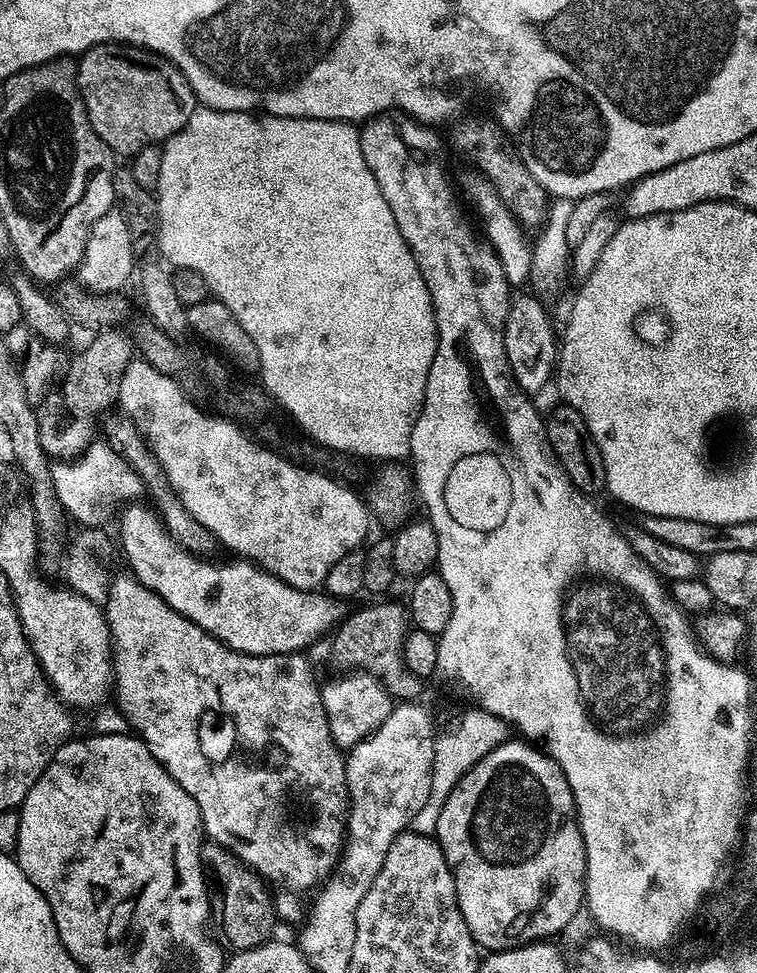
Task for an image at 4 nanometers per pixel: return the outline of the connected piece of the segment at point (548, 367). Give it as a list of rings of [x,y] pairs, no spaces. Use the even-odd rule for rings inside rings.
[[[535,295],[520,296],[511,301],[504,322],[504,358],[507,371],[515,387],[529,394],[549,387],[558,363],[558,332],[552,329],[552,320],[544,309],[545,301]]]

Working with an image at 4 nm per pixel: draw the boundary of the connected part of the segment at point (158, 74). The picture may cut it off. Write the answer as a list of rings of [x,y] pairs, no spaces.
[[[99,44],[83,53],[76,64],[76,84],[80,88],[86,114],[90,118],[90,126],[113,153],[120,155],[121,152],[125,158],[141,152],[143,148],[166,142],[175,132],[181,132],[190,114],[198,107],[191,86],[168,59],[154,52],[145,52],[142,48],[122,44]]]

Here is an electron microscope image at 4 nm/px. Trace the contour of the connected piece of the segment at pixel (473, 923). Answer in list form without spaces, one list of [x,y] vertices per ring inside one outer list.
[[[528,742],[499,744],[482,762],[475,764],[468,773],[450,790],[450,798],[446,798],[446,806],[442,806],[442,814],[438,814],[438,826],[434,833],[444,857],[449,866],[454,869],[456,878],[456,897],[462,918],[466,918],[466,926],[471,929],[472,937],[481,949],[503,952],[505,948],[518,948],[522,940],[526,942],[540,942],[545,938],[552,938],[555,932],[560,932],[576,915],[580,908],[585,907],[584,877],[588,874],[584,839],[580,833],[580,822],[576,818],[576,799],[572,797],[570,786],[564,777],[564,771],[551,756],[545,754],[539,747]]]

